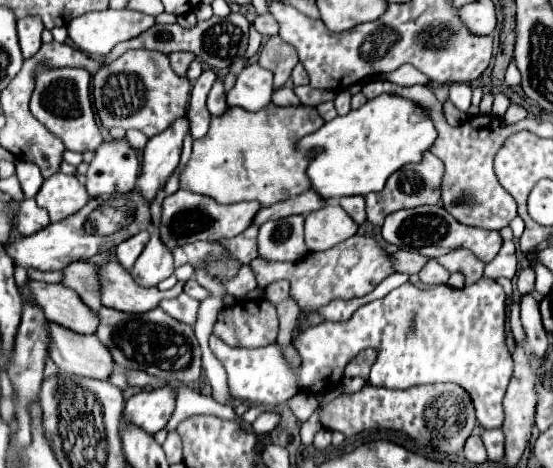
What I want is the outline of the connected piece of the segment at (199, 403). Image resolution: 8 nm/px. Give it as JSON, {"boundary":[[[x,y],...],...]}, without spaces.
{"boundary":[[[172,383],[174,389],[178,391],[178,397],[176,397],[176,409],[174,409],[174,415],[170,419],[170,423],[166,425],[168,431],[176,429],[178,427],[178,421],[190,417],[190,415],[196,415],[196,413],[210,413],[210,415],[218,415],[222,419],[234,419],[234,421],[240,421],[240,417],[234,413],[232,407],[226,407],[226,405],[220,405],[216,403],[212,397],[208,395],[200,395],[196,391],[192,391],[190,387],[184,387],[180,383]]]}

